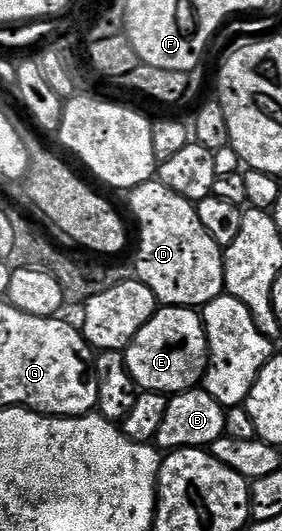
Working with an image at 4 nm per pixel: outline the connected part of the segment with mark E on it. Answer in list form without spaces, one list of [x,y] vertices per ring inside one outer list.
[[[162,306],[158,313],[150,317],[148,324],[136,332],[132,344],[126,347],[124,353],[126,367],[143,391],[154,390],[158,394],[173,396],[181,390],[195,389],[203,381],[208,361],[206,325],[202,323],[201,313],[189,306]]]

